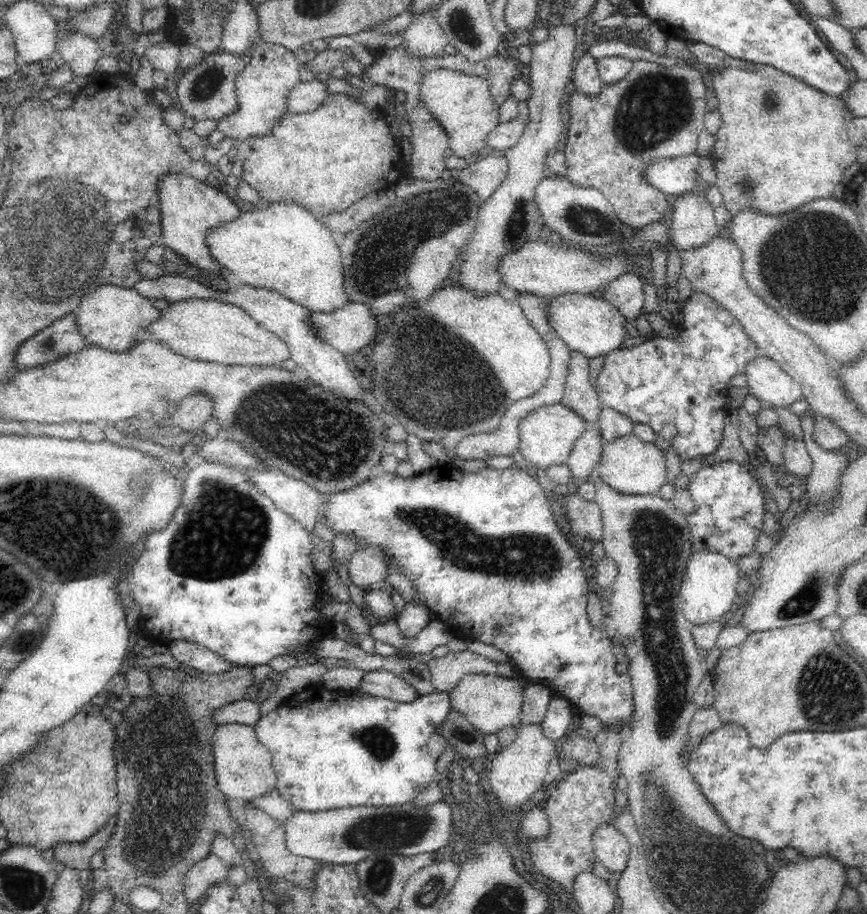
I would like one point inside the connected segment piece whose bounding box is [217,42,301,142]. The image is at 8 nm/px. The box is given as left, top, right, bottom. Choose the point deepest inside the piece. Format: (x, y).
(262, 88)

